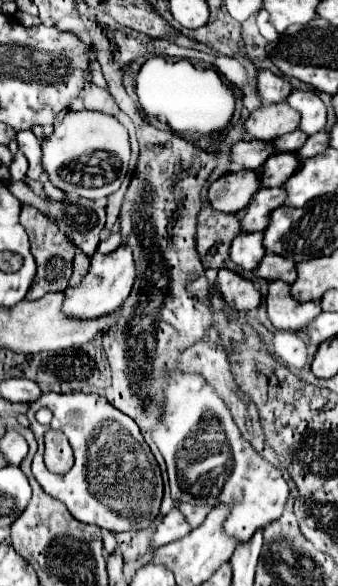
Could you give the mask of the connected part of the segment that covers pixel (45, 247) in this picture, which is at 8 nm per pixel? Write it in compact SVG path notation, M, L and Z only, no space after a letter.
M23 205L23 209L21 209L21 225L25 227L25 231L29 235L31 253L33 253L35 263L37 263L37 275L35 275L35 279L31 283L31 289L27 291L25 299L35 301L35 299L41 299L47 293L67 289L69 287L69 277L71 277L71 271L73 271L73 257L75 257L77 247L67 239L67 235L49 217L39 213L31 205Z

